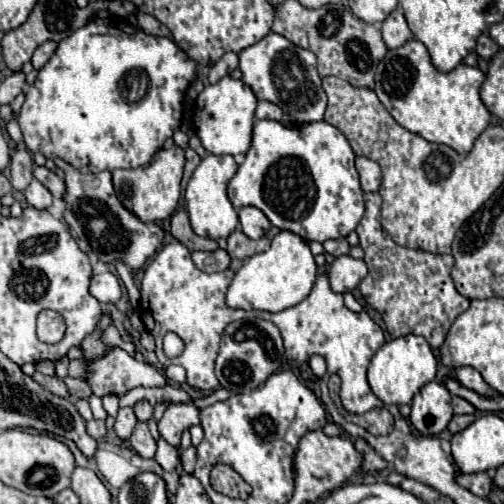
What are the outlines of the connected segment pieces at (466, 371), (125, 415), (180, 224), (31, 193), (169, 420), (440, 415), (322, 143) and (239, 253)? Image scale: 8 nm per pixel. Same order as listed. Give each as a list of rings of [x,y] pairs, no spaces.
[[[460,366],[460,368],[456,368],[456,370],[454,370],[454,378],[456,378],[464,388],[474,390],[474,392],[478,392],[478,394],[482,394],[482,396],[494,396],[494,394],[496,394],[496,390],[490,388],[490,386],[484,382],[484,378],[480,376],[480,372],[474,370],[474,368],[470,368],[470,366]]]
[[[120,408],[118,416],[116,416],[116,424],[114,424],[114,432],[120,440],[128,440],[134,426],[136,426],[136,414],[132,412],[132,408]]]
[[[178,210],[172,214],[172,236],[182,242],[188,250],[216,250],[218,244],[216,240],[210,238],[200,238],[192,232],[190,222],[188,222],[188,214],[186,210]]]
[[[38,180],[30,182],[30,186],[24,190],[24,196],[26,196],[26,202],[38,210],[44,210],[52,204],[52,194]]]
[[[170,404],[158,420],[160,436],[174,448],[180,446],[180,436],[186,428],[198,424],[198,408],[192,404]]]
[[[430,382],[420,388],[420,392],[412,400],[410,422],[424,436],[436,436],[446,430],[452,416],[450,392],[438,382]]]
[[[258,120],[254,124],[252,146],[228,184],[228,198],[236,208],[254,206],[262,210],[276,228],[298,234],[306,242],[346,238],[358,226],[364,214],[364,192],[360,188],[354,158],[356,154],[344,134],[328,122],[312,122],[300,124],[298,128],[286,128],[274,120]]]
[[[234,230],[234,232],[228,236],[228,248],[226,248],[226,250],[228,250],[228,254],[230,254],[232,258],[244,260],[244,258],[256,254],[256,242],[250,240],[248,236],[244,236],[242,230]]]

